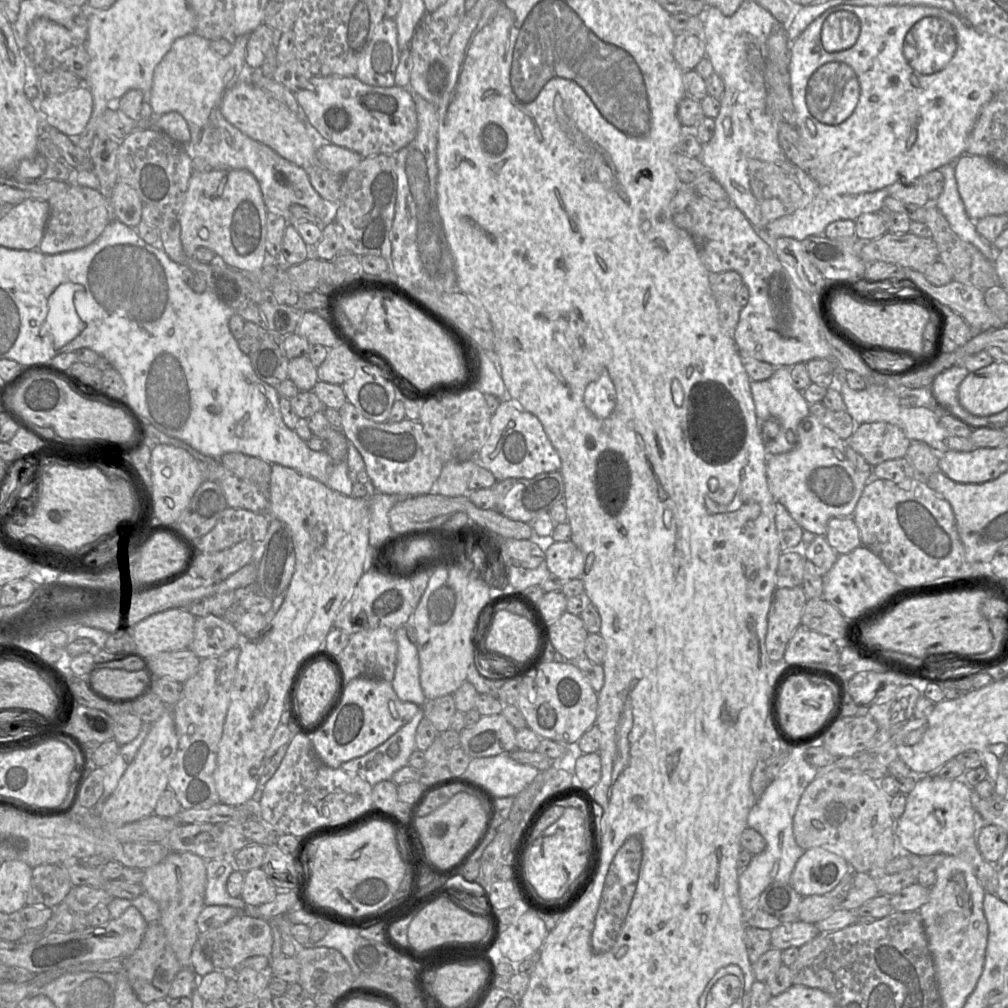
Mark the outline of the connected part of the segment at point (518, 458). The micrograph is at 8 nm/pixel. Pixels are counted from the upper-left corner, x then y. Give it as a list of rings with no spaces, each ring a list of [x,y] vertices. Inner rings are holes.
[[[514,399],[501,401],[493,414],[489,435],[476,456],[476,463],[489,470],[497,481],[532,479],[541,473],[559,471],[562,464],[541,421]]]

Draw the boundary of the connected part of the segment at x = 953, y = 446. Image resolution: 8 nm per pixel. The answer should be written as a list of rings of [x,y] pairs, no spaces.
[[[833,360],[835,384],[843,396],[845,411],[852,417],[857,425],[872,422],[887,422],[899,427],[910,441],[921,441],[928,444],[938,453],[946,451],[970,452],[977,447],[970,438],[962,438],[950,434],[940,423],[939,410],[931,410],[926,407],[905,407],[899,404],[899,397],[895,390],[879,386],[867,386],[862,390],[853,390],[849,387],[844,370]]]

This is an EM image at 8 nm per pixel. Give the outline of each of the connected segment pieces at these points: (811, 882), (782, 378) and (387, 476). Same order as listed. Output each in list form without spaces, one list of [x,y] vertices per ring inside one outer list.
[[[821,847],[806,850],[797,861],[790,885],[803,897],[828,894],[850,872],[848,862]]]
[[[786,366],[776,367],[772,376],[762,381],[750,382],[751,393],[755,404],[758,421],[764,423],[768,419],[777,419],[780,423],[778,435],[765,444],[769,456],[787,453],[797,445],[798,424],[809,414],[809,403],[800,390],[791,383],[789,368]]]
[[[349,401],[339,409],[341,430],[350,444],[360,452],[374,491],[400,496],[430,493],[439,478],[444,462],[431,437],[419,421],[405,418],[397,423],[377,423],[365,418]]]

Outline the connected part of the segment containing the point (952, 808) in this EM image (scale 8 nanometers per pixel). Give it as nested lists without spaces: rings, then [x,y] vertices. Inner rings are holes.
[[[917,776],[914,789],[906,796],[906,806],[896,821],[898,846],[906,854],[953,855],[965,858],[987,893],[996,894],[998,876],[995,865],[986,861],[977,846],[980,816],[972,804],[973,788],[961,779]]]

